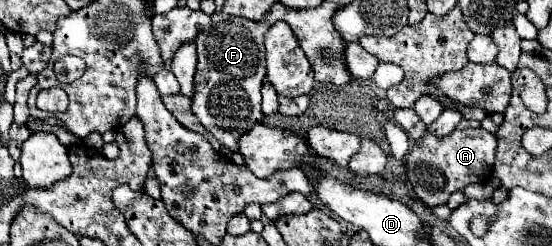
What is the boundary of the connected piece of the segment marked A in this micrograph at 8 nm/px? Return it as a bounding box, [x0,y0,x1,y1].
[405,128,497,206]

